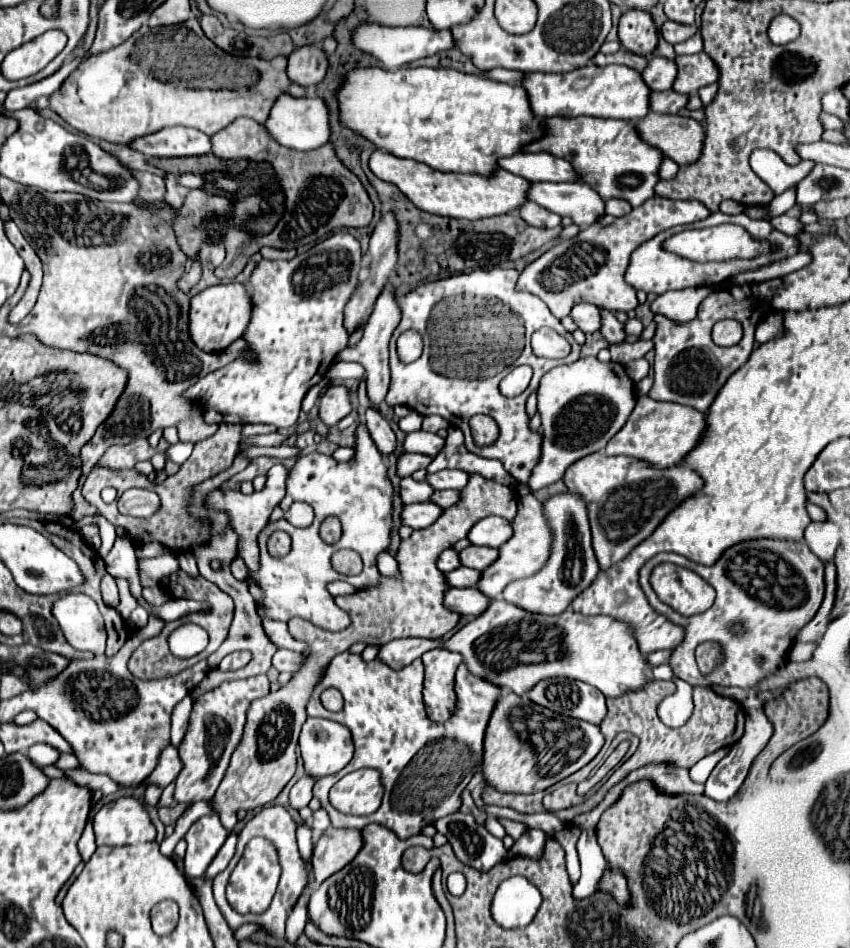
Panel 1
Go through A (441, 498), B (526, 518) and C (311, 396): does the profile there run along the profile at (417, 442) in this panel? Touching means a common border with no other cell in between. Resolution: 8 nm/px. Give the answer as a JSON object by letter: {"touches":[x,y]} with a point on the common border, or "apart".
{"A":"apart","B":"apart","C":"apart"}

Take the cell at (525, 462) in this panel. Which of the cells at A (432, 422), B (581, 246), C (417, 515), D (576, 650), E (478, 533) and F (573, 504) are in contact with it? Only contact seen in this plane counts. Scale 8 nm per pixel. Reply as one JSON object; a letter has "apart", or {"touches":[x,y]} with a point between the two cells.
{"A":{"touches":[438,416]},"B":{"touches":[537,297]},"C":"apart","D":"apart","E":"apart","F":"apart"}

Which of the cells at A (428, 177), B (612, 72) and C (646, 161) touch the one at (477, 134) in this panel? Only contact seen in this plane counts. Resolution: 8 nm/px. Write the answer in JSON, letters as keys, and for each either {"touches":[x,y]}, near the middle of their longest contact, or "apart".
{"A":{"touches":[432,167]},"B":{"touches":[529,102]},"C":{"touches":[538,137]}}

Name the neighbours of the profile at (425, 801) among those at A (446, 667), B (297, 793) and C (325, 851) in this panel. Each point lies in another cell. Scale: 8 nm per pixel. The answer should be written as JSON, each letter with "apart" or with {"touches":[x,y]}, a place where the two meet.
{"A":{"touches":[422,695]},"B":{"touches":[312,787]},"C":{"touches":[343,828]}}

